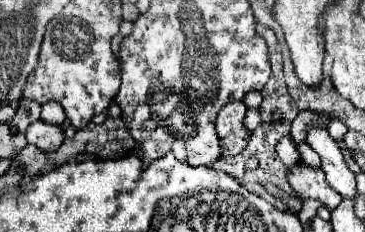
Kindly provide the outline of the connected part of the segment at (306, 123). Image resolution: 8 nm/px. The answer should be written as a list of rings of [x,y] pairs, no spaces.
[[[308,110],[300,111],[291,124],[290,136],[296,143],[303,141],[310,128],[316,126],[327,128],[330,121],[331,118],[328,118],[328,116],[315,115]]]

